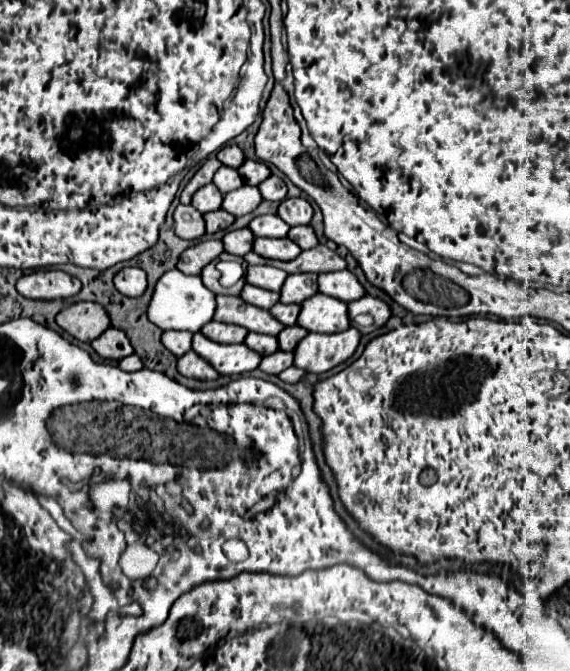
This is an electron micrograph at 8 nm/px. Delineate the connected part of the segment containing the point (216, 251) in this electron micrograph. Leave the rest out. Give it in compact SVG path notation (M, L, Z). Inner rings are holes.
M221 240L199 242L181 254L181 258L177 262L177 270L181 270L183 274L199 274L203 270L203 266L213 262L221 252L223 252Z

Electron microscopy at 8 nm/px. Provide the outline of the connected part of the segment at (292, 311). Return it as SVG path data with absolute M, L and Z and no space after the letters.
M277 302L273 308L269 308L271 316L277 318L283 326L295 326L299 310L301 308L297 304L281 304L281 302Z

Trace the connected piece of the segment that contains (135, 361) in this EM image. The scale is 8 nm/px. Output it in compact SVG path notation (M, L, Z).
M131 354L131 356L127 356L127 358L123 358L123 360L119 362L119 368L125 370L125 372L141 370L141 368L143 368L143 362L141 362L141 358L137 358L135 354Z

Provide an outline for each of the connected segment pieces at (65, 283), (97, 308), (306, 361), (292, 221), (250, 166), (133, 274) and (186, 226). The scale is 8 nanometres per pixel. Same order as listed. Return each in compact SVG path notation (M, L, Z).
M37 270L17 282L19 294L33 300L69 298L81 290L81 282L61 270Z
M77 302L63 308L57 314L57 324L81 342L93 342L111 326L105 308L97 302Z
M357 328L337 334L307 334L293 350L293 364L307 372L323 374L351 358L359 346L359 340L361 334Z
M285 198L281 204L279 204L279 218L283 222L287 222L289 226L303 226L303 224L309 224L311 222L311 216L313 216L313 208L307 200L303 198Z
M245 160L237 172L241 174L243 182L249 186L259 186L259 182L263 182L265 178L269 178L269 168L263 162L253 162L253 160Z
M123 268L115 276L115 288L129 298L137 298L145 292L147 288L147 274L141 268Z
M179 204L175 208L175 234L183 240L197 240L205 234L205 222L203 214L199 214L193 206Z

